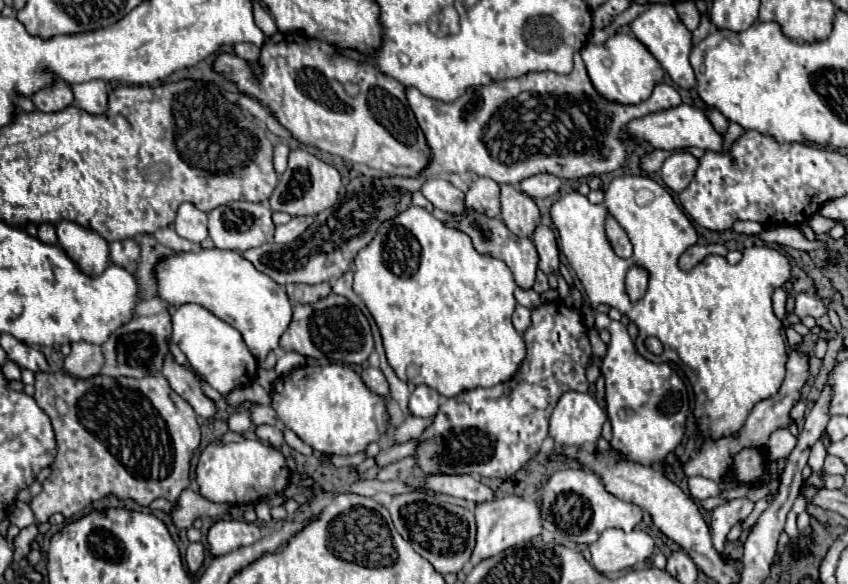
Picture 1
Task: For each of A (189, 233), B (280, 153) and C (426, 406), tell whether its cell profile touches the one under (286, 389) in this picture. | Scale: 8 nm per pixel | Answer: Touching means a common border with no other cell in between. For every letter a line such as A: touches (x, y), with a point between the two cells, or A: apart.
A: apart
B: apart
C: apart

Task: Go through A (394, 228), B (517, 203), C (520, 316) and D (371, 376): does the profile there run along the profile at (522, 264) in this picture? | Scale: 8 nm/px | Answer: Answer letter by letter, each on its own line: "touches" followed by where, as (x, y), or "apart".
A: touches (484, 253)
B: touches (512, 231)
C: apart
D: apart

